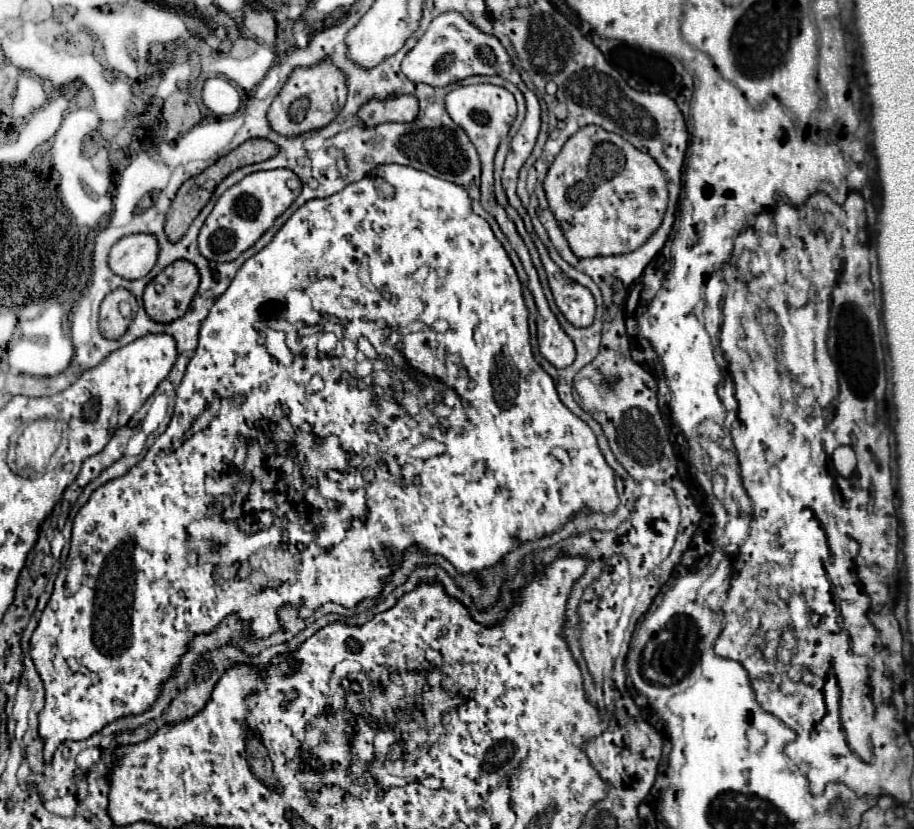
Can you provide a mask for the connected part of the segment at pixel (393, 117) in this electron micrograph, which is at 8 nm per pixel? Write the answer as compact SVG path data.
M397 96L395 100L371 100L359 108L359 122L365 128L375 128L385 122L413 122L419 112L415 96Z

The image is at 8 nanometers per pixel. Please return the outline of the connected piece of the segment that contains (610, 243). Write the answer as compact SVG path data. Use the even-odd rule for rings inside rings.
M585 126L565 142L543 188L549 210L579 258L621 256L637 250L661 226L667 208L667 182L655 160L599 126ZM591 156L593 172L589 172Z

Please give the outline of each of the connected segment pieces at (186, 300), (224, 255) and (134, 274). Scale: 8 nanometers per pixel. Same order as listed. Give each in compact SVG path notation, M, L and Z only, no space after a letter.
M177 260L161 270L145 288L143 304L151 320L169 324L181 318L199 286L199 272L187 260Z
M267 170L267 172L253 172L249 176L245 176L241 182L237 182L235 186L231 186L215 204L215 208L211 210L211 214L207 216L201 232L199 232L199 252L209 260L209 262L231 262L235 260L239 254L243 254L247 248L251 248L275 222L277 216L281 216L291 204L293 200L299 196L301 192L301 184L299 178L291 172L291 170Z
M147 234L125 236L109 252L109 268L125 280L137 280L151 272L157 260L157 240Z

